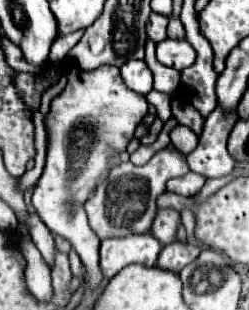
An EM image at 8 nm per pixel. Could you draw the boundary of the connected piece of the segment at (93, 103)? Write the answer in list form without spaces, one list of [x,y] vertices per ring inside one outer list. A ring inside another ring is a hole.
[[[64,61],[64,71],[68,83],[62,93],[52,99],[50,111],[44,119],[48,131],[48,153],[42,177],[32,193],[32,205],[46,227],[52,233],[62,235],[80,255],[88,273],[88,283],[96,289],[102,281],[98,267],[100,239],[96,239],[88,225],[84,203],[96,189],[98,181],[108,175],[116,153],[126,149],[120,145],[126,145],[134,137],[136,127],[148,113],[148,103],[144,95],[120,83],[124,79],[120,69],[114,65],[100,65],[92,71],[84,71],[76,63]]]

